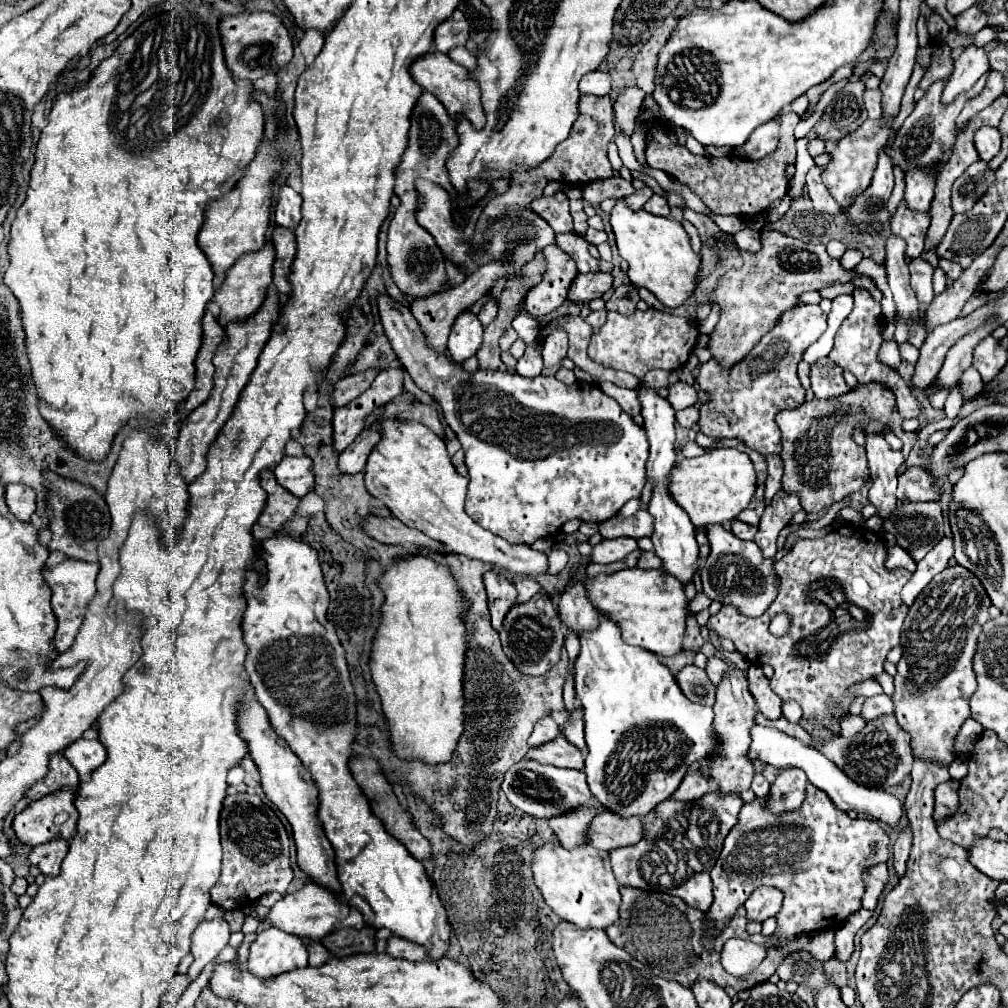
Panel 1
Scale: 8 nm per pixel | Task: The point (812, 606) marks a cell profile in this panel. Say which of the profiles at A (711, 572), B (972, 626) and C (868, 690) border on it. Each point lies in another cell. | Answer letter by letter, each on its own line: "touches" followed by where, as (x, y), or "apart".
A: touches (769, 605)
B: touches (902, 626)
C: touches (856, 684)

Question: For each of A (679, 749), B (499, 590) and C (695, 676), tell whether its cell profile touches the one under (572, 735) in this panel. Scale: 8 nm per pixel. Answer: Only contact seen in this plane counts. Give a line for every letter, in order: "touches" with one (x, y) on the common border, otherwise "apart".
A: touches (584, 722)
B: apart
C: apart

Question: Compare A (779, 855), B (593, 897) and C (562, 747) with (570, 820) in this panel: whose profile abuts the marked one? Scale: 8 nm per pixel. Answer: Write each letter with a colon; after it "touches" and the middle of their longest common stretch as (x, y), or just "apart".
A: apart
B: touches (565, 847)
C: apart

